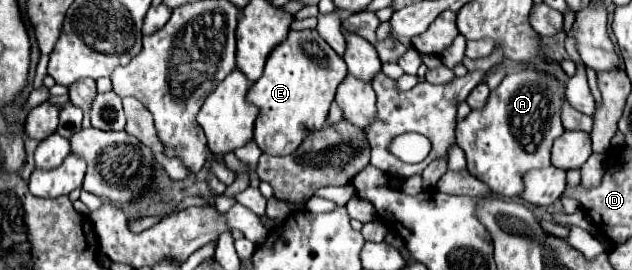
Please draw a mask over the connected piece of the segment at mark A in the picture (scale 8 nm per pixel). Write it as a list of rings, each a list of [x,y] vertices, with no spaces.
[[[515,70],[489,94],[483,110],[471,110],[469,116],[457,122],[455,136],[465,152],[467,170],[485,182],[489,190],[503,198],[519,198],[525,190],[523,176],[533,168],[549,166],[551,144],[563,134],[559,120],[561,90],[553,78],[533,74],[533,70]]]

